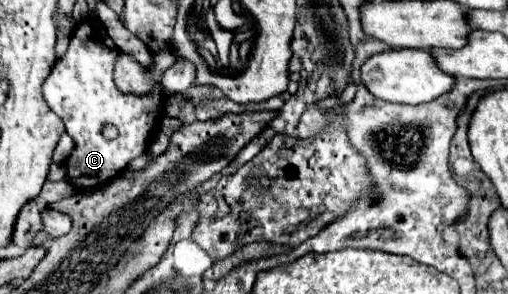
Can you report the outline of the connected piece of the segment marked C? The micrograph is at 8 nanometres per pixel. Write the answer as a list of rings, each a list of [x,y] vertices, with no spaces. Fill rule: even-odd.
[[[83,21],[69,41],[69,49],[59,59],[43,85],[47,105],[63,119],[75,147],[67,159],[67,181],[79,189],[99,187],[117,177],[131,159],[145,153],[163,117],[161,83],[147,97],[123,95],[113,83],[113,67],[117,47],[109,41],[105,27],[99,21]],[[85,37],[85,39],[83,39]],[[113,125],[119,137],[105,139],[103,127]]]

